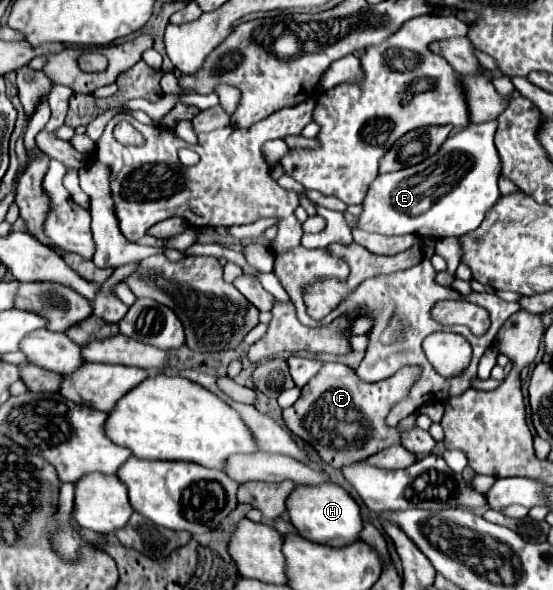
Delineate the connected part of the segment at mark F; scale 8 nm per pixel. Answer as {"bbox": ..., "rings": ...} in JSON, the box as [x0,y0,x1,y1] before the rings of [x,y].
{"bbox":[284,362,420,468],"rings":[[[326,362],[322,364],[320,372],[302,388],[298,402],[284,410],[284,424],[290,428],[290,432],[312,444],[320,458],[334,468],[366,460],[388,446],[400,444],[400,432],[414,428],[414,416],[404,418],[396,428],[388,428],[384,418],[388,410],[400,398],[404,398],[418,374],[420,368],[408,366],[384,382],[366,384],[346,364]]]}

